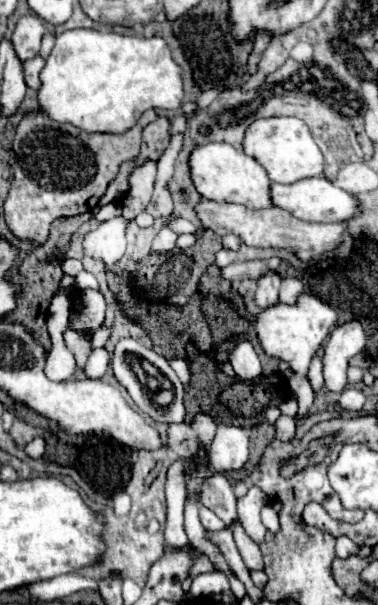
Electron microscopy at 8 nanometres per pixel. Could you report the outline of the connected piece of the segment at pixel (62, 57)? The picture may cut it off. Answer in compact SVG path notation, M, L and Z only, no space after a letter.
M66 30L58 34L52 52L46 58L46 66L40 72L40 82L42 86L38 90L38 104L42 112L56 122L68 122L80 130L102 134L128 132L150 108L176 110L184 96L180 68L172 64L172 56L162 38L134 38L98 30Z

